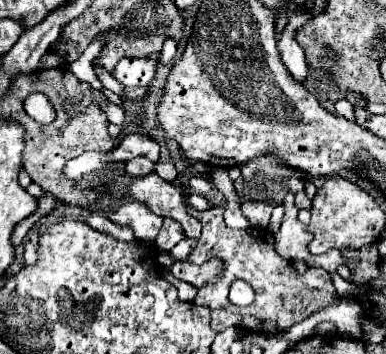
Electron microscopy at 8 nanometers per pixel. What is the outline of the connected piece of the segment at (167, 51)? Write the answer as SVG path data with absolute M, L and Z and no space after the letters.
M169 37L169 39L165 41L164 46L161 50L161 58L159 64L157 65L156 70L159 70L164 66L166 66L167 64L169 64L170 61L175 57L176 52L177 52L177 43L175 42L174 39L171 39L171 37Z

